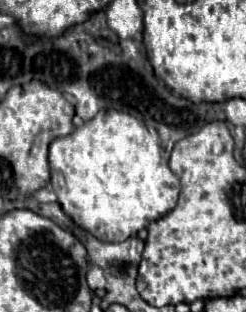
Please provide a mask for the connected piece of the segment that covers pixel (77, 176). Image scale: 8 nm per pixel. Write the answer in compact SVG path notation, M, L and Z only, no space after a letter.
M116 109L100 110L91 121L77 127L67 137L57 137L49 145L51 187L59 197L63 211L85 231L101 241L125 241L139 235L153 219L163 217L177 205L181 191L177 175L169 169L169 159L175 143L165 147L165 127L160 136L151 135L141 119Z

